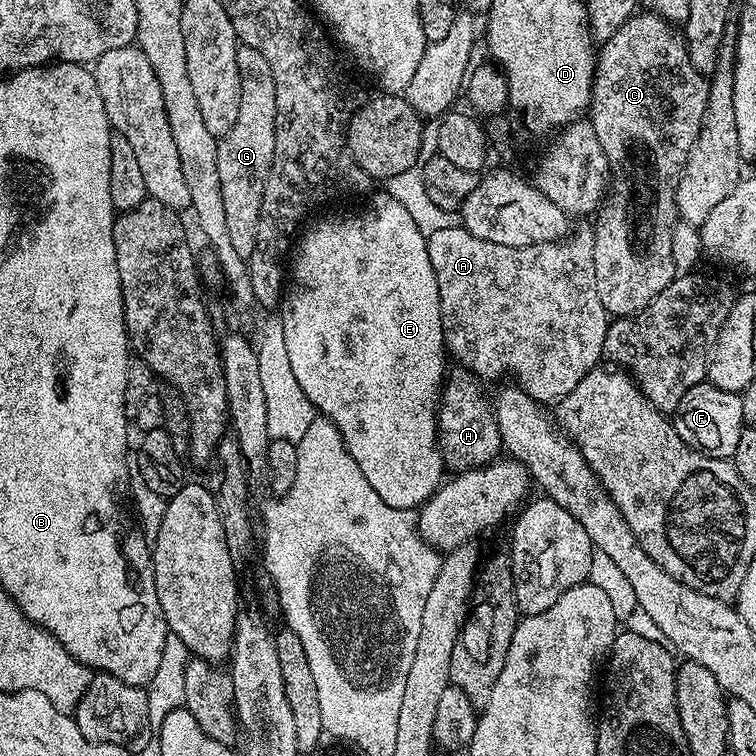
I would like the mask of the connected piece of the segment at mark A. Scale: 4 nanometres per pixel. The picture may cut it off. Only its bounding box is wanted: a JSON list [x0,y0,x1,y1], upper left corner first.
[428,226,610,406]

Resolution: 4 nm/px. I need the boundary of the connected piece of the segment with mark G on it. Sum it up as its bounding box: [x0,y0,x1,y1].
[218,44,276,257]

